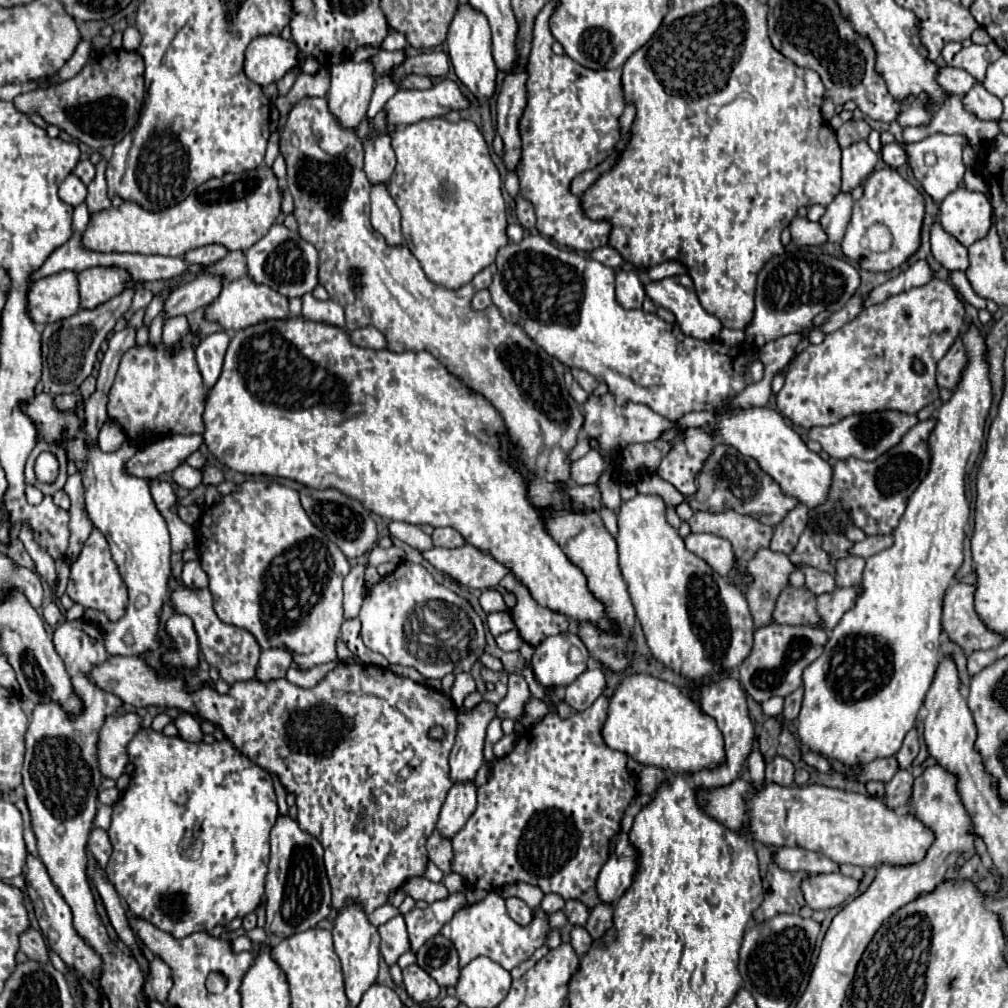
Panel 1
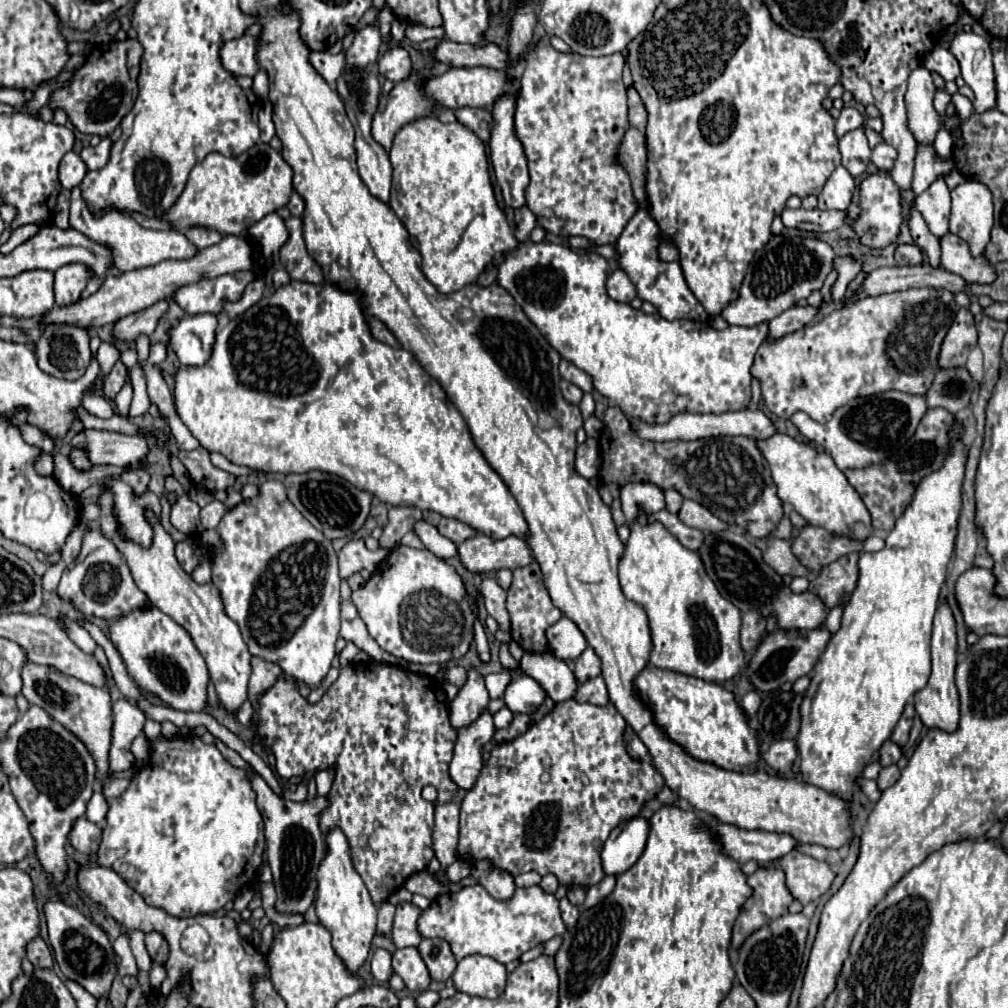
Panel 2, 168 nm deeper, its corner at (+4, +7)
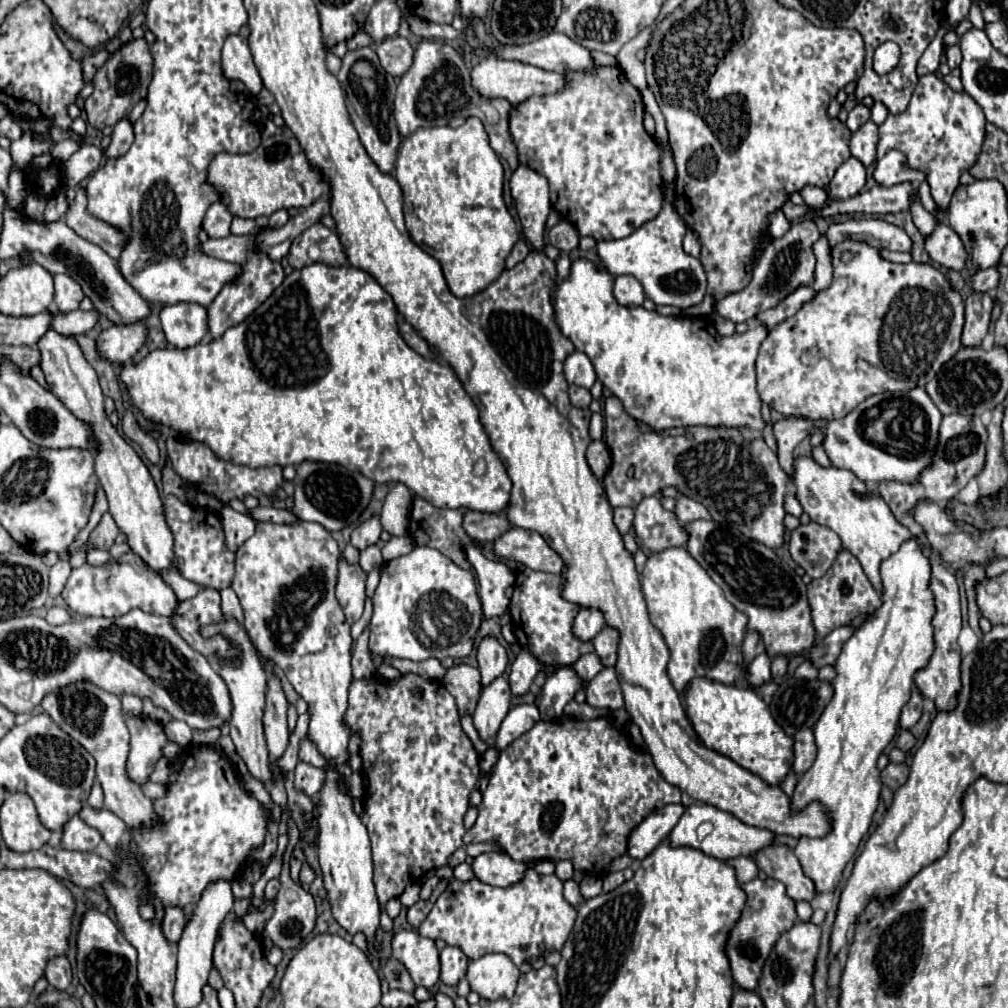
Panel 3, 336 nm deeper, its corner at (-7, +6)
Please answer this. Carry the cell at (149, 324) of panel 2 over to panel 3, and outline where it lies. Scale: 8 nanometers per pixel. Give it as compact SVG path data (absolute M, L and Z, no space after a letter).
M145 324L111 326L95 338L95 346L103 360L111 364L123 364L129 362L133 354L143 346L145 336L147 336Z

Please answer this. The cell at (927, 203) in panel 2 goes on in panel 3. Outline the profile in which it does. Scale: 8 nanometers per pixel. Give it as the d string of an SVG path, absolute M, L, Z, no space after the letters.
M927 74L919 78L907 112L889 116L887 122L879 126L881 134L877 144L877 158L893 148L903 150L909 166L925 172L931 196L945 212L955 188L959 186L961 172L969 170L981 152L985 140L985 124L987 120L983 116L983 110L967 92L955 92L939 76Z

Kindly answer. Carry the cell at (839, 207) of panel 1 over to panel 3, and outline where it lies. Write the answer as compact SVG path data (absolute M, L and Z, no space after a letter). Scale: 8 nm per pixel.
M847 158L835 172L835 178L829 184L829 194L835 200L847 200L859 194L865 186L865 166L857 158Z

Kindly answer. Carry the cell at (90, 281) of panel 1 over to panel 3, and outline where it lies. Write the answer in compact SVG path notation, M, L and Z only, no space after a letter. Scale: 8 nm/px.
M67 274L53 276L55 280L55 308L59 312L73 312L79 308L79 302L83 300L83 290L75 280L71 280Z

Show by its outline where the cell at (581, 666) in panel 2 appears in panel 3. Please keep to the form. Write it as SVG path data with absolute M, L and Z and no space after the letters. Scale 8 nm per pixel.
M605 626L595 638L595 652L601 656L603 666L613 666L617 662L617 644L619 644L619 632L617 628Z

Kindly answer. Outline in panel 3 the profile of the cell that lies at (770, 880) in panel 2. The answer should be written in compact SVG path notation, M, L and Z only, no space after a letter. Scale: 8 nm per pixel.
M753 878L741 884L741 888L747 894L747 902L737 924L729 932L725 952L727 952L735 986L755 992L759 986L763 964L771 954L771 948L775 946L779 936L795 924L797 912L795 912L795 902L785 894L785 886L773 878Z

